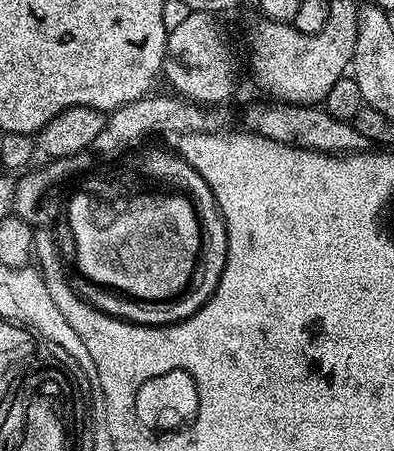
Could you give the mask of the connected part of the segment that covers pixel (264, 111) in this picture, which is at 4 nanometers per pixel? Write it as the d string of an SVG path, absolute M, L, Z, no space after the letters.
M271 103L275 105L253 105L243 117L247 121L246 125L250 132L258 133L261 137L268 137L274 141L280 141L286 145L296 145L299 149L311 149L314 153L329 153L332 155L350 155L352 153L362 153L372 148L369 139L357 131L354 124L346 121L339 121L333 115L329 115L327 110L313 105L293 105L290 103Z

